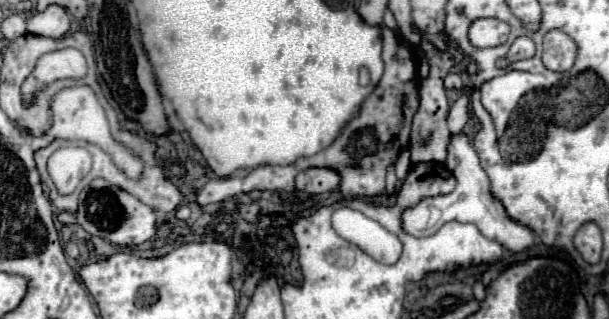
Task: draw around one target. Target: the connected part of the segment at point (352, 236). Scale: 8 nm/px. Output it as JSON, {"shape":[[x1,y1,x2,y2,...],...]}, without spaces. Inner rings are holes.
{"shape":[[346,206,338,208,332,216,332,226,342,238,354,242,360,250,378,262,394,264,400,257,399,253,391,257,393,251,389,251,389,247,382,247,382,226,358,210]]}

